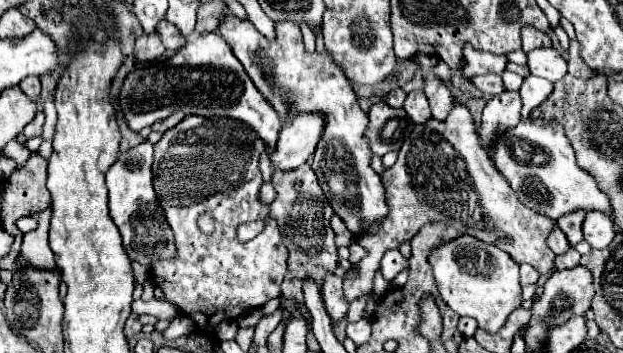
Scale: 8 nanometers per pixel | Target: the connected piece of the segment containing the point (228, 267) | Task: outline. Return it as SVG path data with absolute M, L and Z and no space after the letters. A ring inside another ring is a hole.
M188 116L174 128L166 130L160 142L154 144L154 188L160 204L164 206L168 224L176 234L176 246L180 248L180 256L176 256L176 260L164 260L164 264L154 264L152 278L164 290L164 300L172 302L186 316L190 316L196 328L212 328L222 320L258 310L270 298L280 296L280 284L286 274L288 250L282 244L276 220L268 216L268 206L262 204L258 198L262 186L258 160L264 150L266 142L248 124L232 120L228 116ZM206 210L210 210L216 220L216 230L212 236L202 234L196 226L198 216ZM250 220L264 220L264 230L248 242L236 240L236 228L242 222Z

